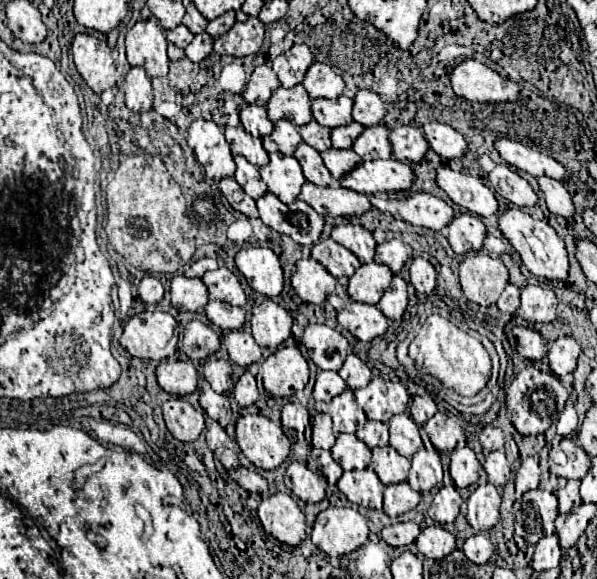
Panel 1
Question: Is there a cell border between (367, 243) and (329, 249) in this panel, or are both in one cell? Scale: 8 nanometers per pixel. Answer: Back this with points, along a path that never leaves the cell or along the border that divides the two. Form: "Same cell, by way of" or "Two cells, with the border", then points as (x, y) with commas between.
Two cells, with the border (331, 237), (335, 242), (353, 252), (362, 263)

